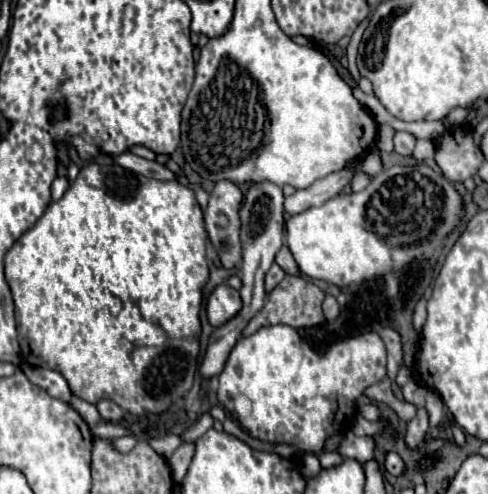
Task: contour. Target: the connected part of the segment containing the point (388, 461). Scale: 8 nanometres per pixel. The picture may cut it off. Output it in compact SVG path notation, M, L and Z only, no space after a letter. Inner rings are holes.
M387 452L385 454L385 468L393 476L403 476L405 474L405 462L395 452Z

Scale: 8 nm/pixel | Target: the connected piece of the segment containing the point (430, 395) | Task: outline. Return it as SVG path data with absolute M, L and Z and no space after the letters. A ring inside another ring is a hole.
M433 390L427 391L426 407L428 407L430 427L438 425L444 417L444 404L439 395Z

